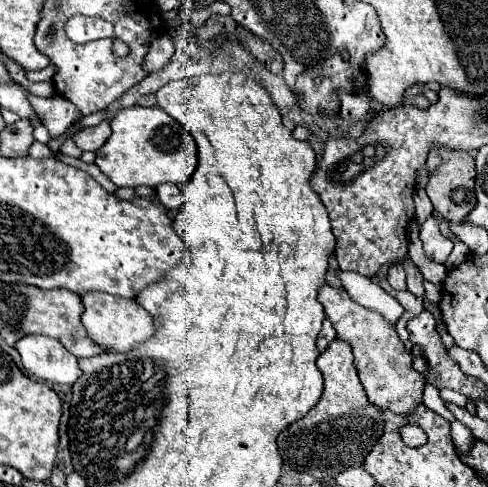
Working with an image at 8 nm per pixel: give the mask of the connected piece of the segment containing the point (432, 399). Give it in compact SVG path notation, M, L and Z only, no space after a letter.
M430 383L425 385L423 403L427 408L433 410L449 422L453 422L455 420L455 417L446 408L444 401L439 396L439 389Z

